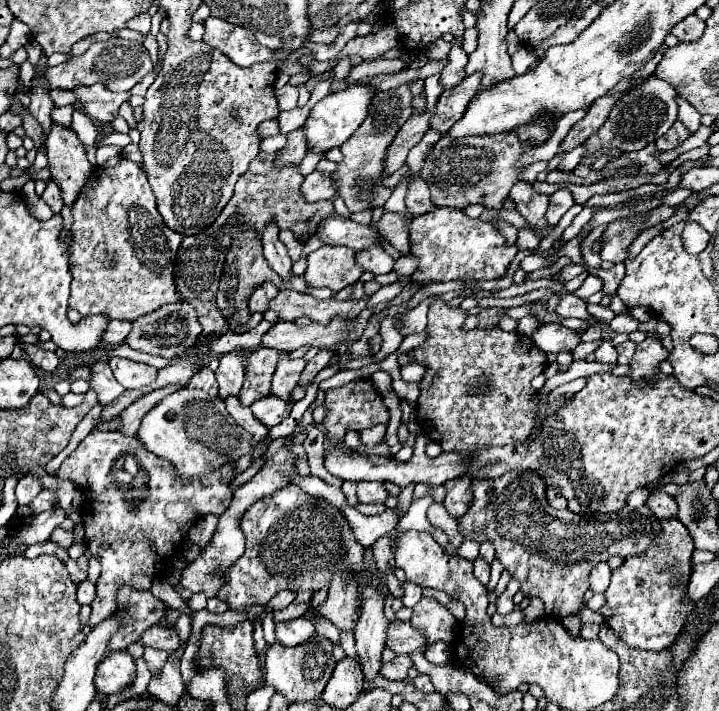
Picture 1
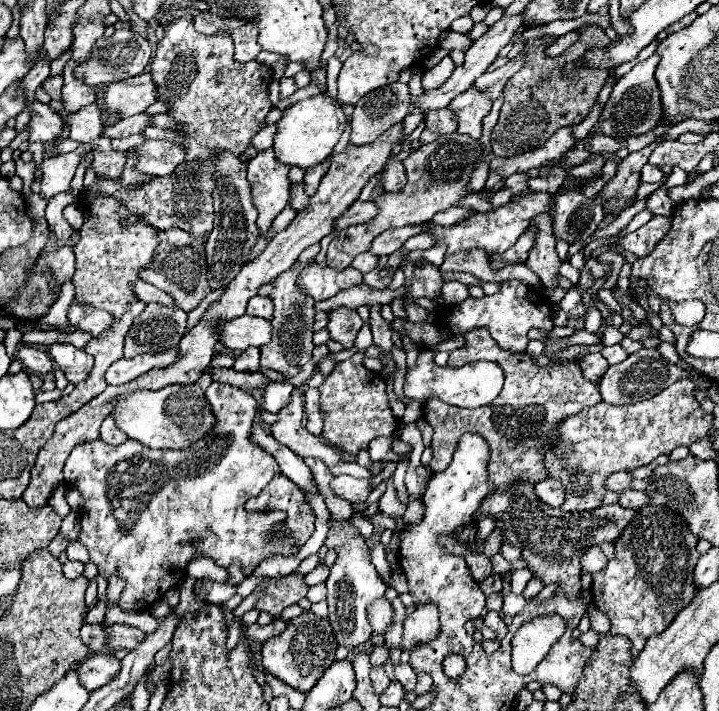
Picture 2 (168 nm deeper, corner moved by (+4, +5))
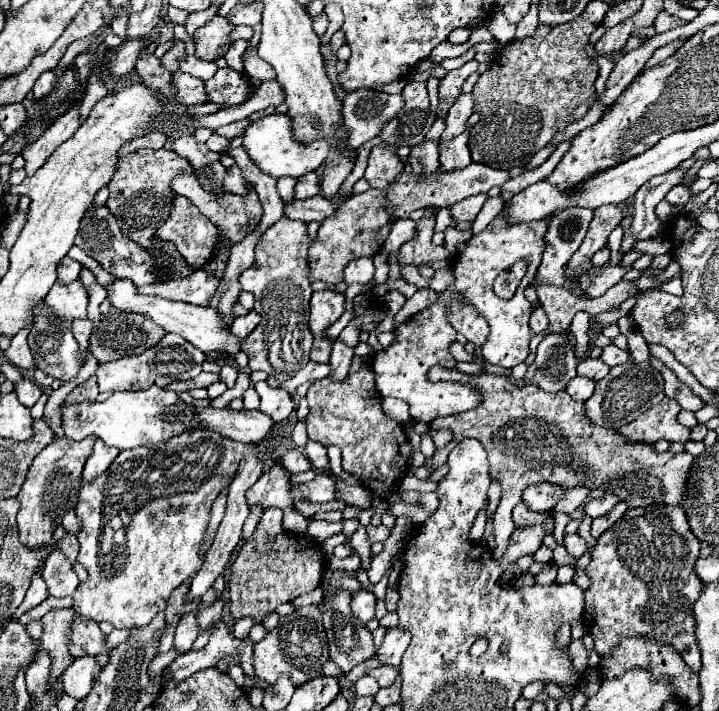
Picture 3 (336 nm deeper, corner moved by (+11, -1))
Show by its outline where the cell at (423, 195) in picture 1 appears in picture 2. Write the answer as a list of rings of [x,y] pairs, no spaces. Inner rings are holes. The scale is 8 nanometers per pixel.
[[[393,157],[385,163],[381,175],[383,175],[383,189],[385,189],[385,191],[391,191],[391,193],[397,193],[397,191],[403,189],[403,185],[407,183],[403,161],[393,159]]]

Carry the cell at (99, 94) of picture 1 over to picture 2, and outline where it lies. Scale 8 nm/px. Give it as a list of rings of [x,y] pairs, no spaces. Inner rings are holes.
[[[143,73],[127,81],[111,83],[105,93],[105,107],[109,113],[115,113],[119,117],[131,117],[143,113],[157,99],[159,93],[157,85],[151,79],[151,73]]]

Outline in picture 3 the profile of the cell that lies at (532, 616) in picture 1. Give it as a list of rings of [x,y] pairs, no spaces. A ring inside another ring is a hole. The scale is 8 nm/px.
[[[552,561],[544,565],[544,569],[536,575],[536,585],[552,585],[556,581],[556,571],[558,571],[558,565],[554,565]]]

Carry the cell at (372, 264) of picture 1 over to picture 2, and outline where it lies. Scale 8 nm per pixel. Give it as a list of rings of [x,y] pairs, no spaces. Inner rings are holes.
[[[365,251],[365,253],[359,253],[359,255],[353,259],[351,265],[353,265],[355,269],[359,269],[359,271],[365,275],[365,273],[373,271],[373,269],[379,265],[379,257],[373,255],[371,251]]]

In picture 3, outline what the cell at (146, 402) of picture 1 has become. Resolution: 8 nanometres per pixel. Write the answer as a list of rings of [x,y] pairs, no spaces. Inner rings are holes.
[[[96,439],[94,449],[92,449],[92,455],[88,457],[86,467],[84,467],[84,479],[90,481],[96,475],[100,475],[102,471],[106,471],[110,467],[110,463],[118,457],[118,453],[120,453],[120,449],[108,447],[106,443],[100,443],[100,439]]]

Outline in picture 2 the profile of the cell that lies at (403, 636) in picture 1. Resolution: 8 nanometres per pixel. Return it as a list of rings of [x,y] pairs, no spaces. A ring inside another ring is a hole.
[[[383,597],[367,607],[367,619],[375,633],[385,633],[391,625],[391,603]]]

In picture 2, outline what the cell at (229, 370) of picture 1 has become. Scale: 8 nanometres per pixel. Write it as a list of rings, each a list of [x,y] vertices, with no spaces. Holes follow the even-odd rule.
[[[211,383],[207,389],[205,389],[205,397],[207,397],[207,401],[209,401],[209,405],[211,405],[211,413],[215,415],[215,425],[213,425],[213,429],[211,429],[211,433],[207,433],[207,437],[203,437],[203,439],[199,439],[195,445],[191,445],[191,447],[187,447],[187,449],[183,449],[183,451],[173,451],[173,449],[149,449],[149,447],[145,447],[145,445],[141,445],[139,441],[125,441],[123,445],[117,445],[117,447],[113,447],[113,445],[103,445],[103,441],[91,441],[91,443],[83,443],[83,445],[77,445],[73,451],[71,451],[71,455],[69,455],[69,459],[67,459],[67,463],[65,463],[65,469],[63,469],[63,473],[65,473],[65,481],[67,481],[67,485],[69,487],[75,487],[81,495],[83,495],[83,499],[85,499],[85,509],[81,511],[81,533],[79,533],[79,541],[87,547],[87,551],[89,551],[89,555],[91,555],[91,561],[97,565],[97,569],[99,569],[99,575],[103,575],[105,579],[109,579],[111,575],[115,575],[115,577],[121,577],[121,579],[125,579],[125,589],[123,589],[123,593],[121,593],[121,609],[123,611],[141,611],[141,609],[145,609],[145,607],[151,607],[155,601],[159,601],[163,595],[165,595],[165,591],[169,589],[169,587],[173,587],[173,585],[177,585],[183,577],[185,577],[185,567],[193,561],[193,559],[197,559],[197,557],[209,557],[209,559],[213,559],[217,565],[221,565],[221,567],[229,567],[233,561],[241,561],[241,565],[243,565],[243,571],[249,575],[251,571],[253,571],[253,567],[257,567],[263,559],[269,559],[269,557],[275,557],[275,555],[293,555],[295,553],[295,545],[293,545],[293,533],[291,531],[283,531],[281,529],[281,525],[283,525],[283,521],[285,521],[285,513],[283,511],[265,511],[265,513],[261,513],[261,511],[255,511],[255,513],[247,513],[245,509],[243,509],[243,505],[245,505],[245,501],[249,499],[249,497],[253,497],[255,493],[259,493],[269,481],[271,481],[271,477],[275,477],[276,474],[280,474],[280,468],[277,464],[277,461],[263,449],[263,447],[259,447],[255,441],[251,441],[251,427],[253,427],[253,423],[255,423],[255,417],[257,417],[257,403],[255,403],[255,399],[249,395],[249,393],[245,393],[245,391],[241,391],[241,389],[237,389],[237,387],[231,387],[231,385],[225,385],[225,383]]]

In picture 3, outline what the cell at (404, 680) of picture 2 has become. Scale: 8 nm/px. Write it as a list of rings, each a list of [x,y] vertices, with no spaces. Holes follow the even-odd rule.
[[[384,665],[384,667],[372,669],[370,675],[380,683],[380,687],[388,687],[388,685],[392,685],[392,683],[396,681],[398,669],[396,669],[396,667],[388,667],[388,665]]]

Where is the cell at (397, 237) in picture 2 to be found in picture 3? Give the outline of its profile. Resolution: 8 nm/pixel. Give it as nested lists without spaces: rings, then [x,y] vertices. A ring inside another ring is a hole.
[[[398,219],[394,223],[394,227],[392,227],[392,231],[390,231],[390,235],[388,235],[388,239],[386,239],[382,249],[386,253],[396,253],[402,243],[412,239],[414,233],[416,233],[416,223],[412,219]]]

